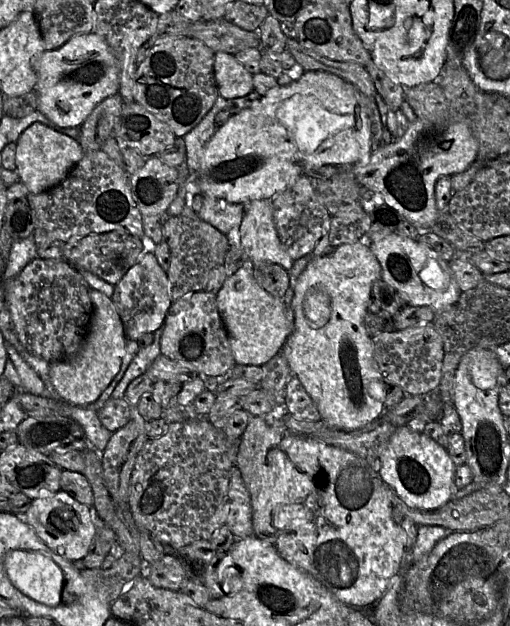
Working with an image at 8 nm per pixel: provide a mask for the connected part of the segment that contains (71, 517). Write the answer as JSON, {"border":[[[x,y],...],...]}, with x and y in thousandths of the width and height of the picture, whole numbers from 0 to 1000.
{"border":[[[120,783],[84,784],[80,792],[63,797],[45,829],[90,871],[139,898],[163,895],[188,856],[188,839],[180,831],[178,812],[151,802]]]}

